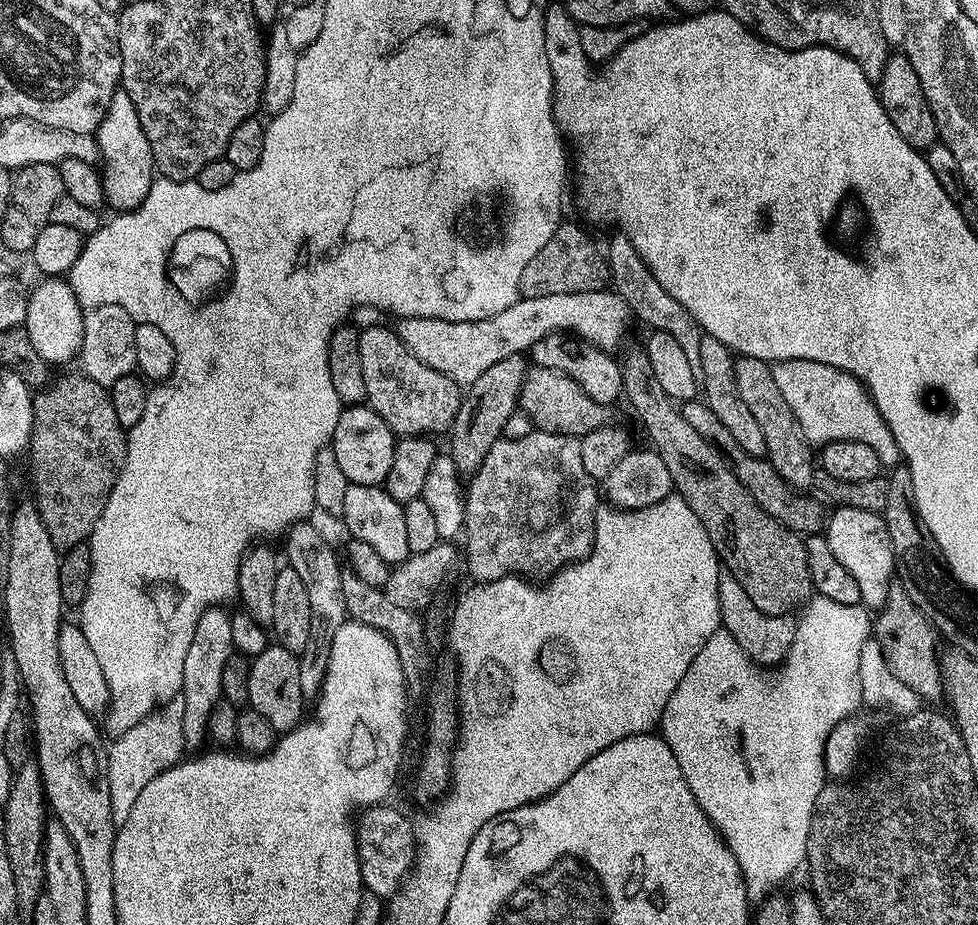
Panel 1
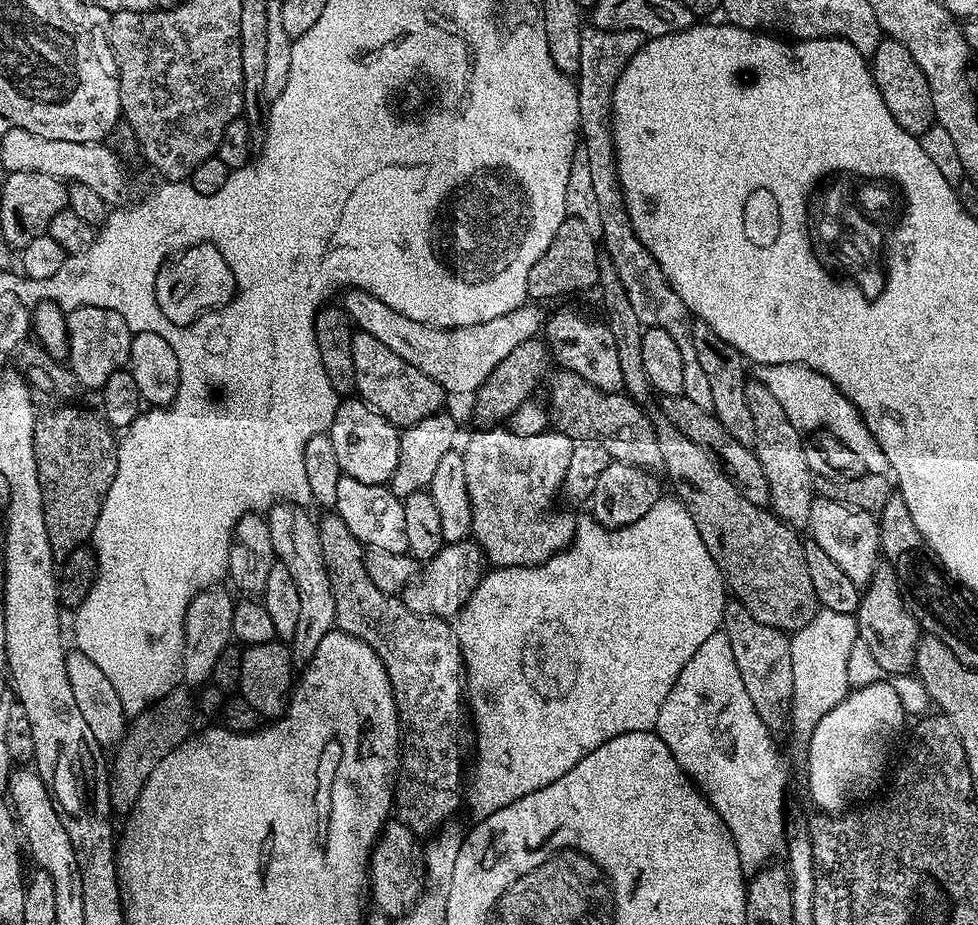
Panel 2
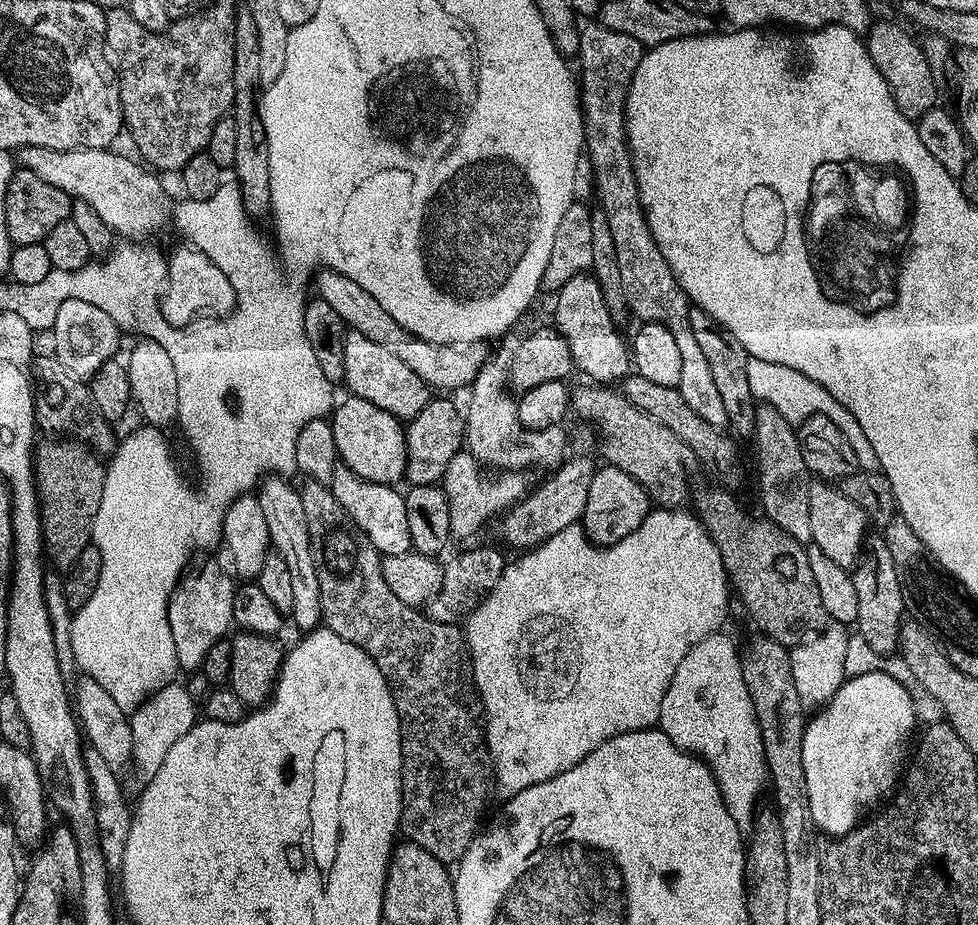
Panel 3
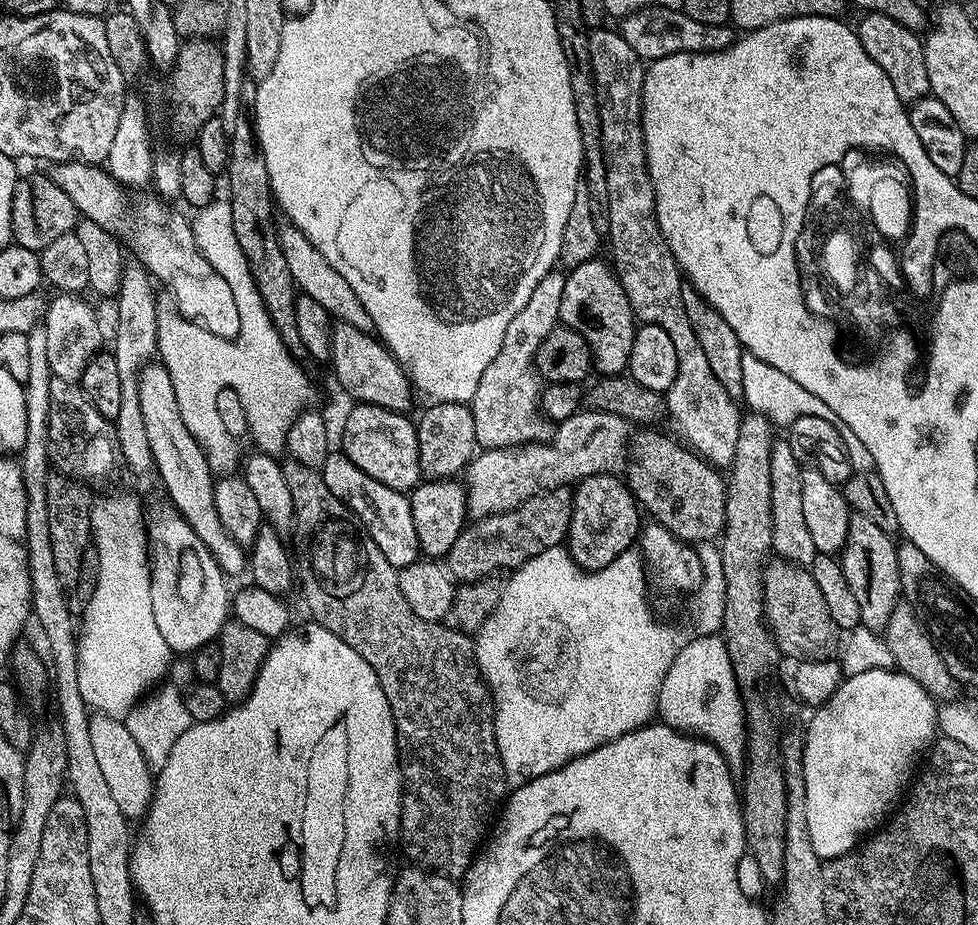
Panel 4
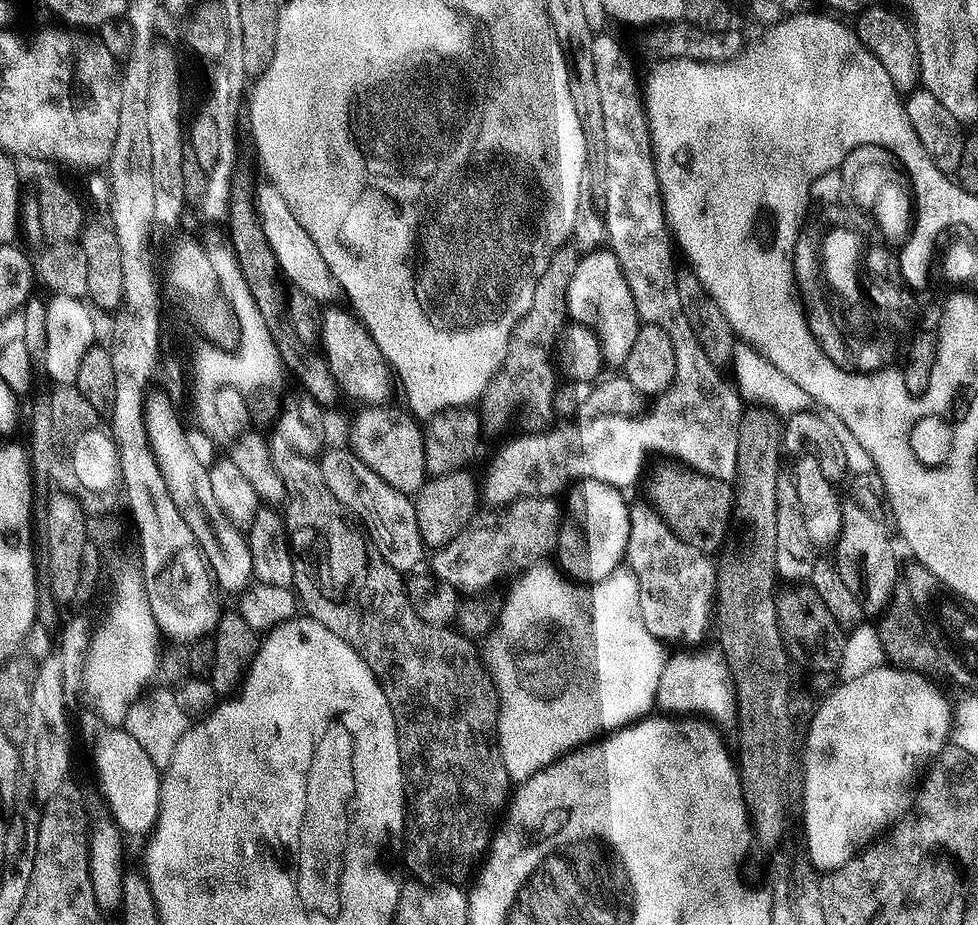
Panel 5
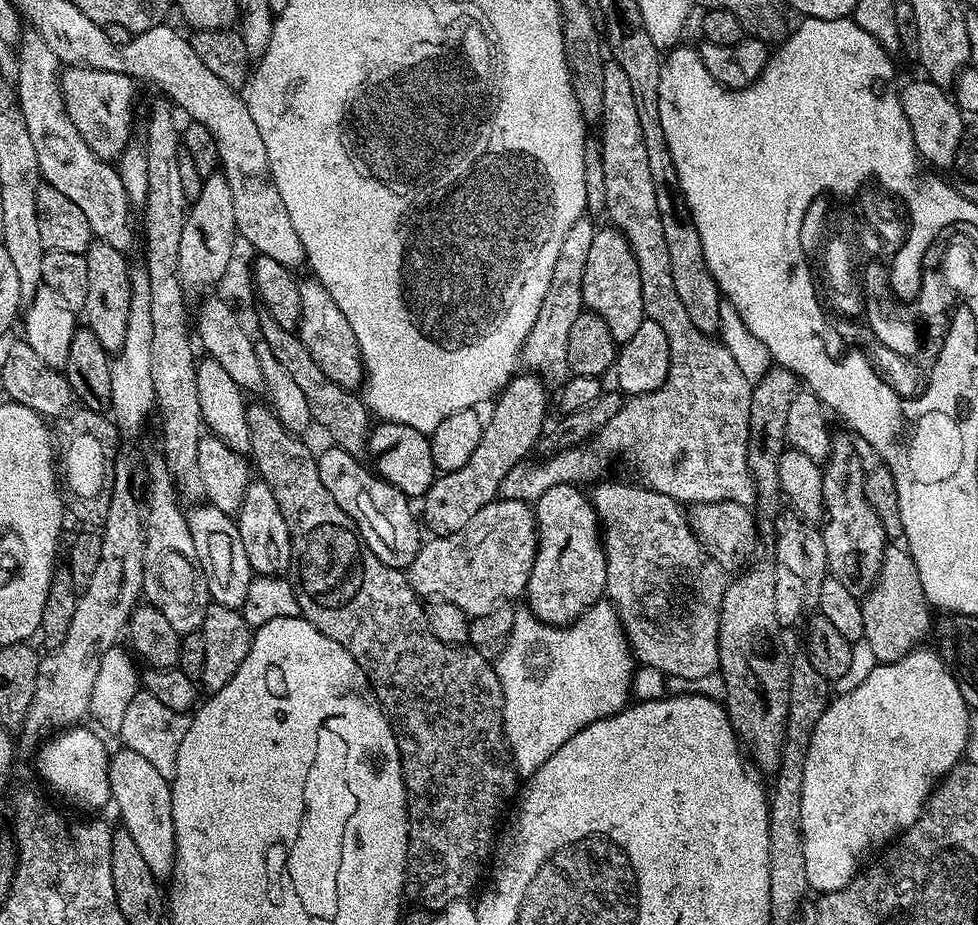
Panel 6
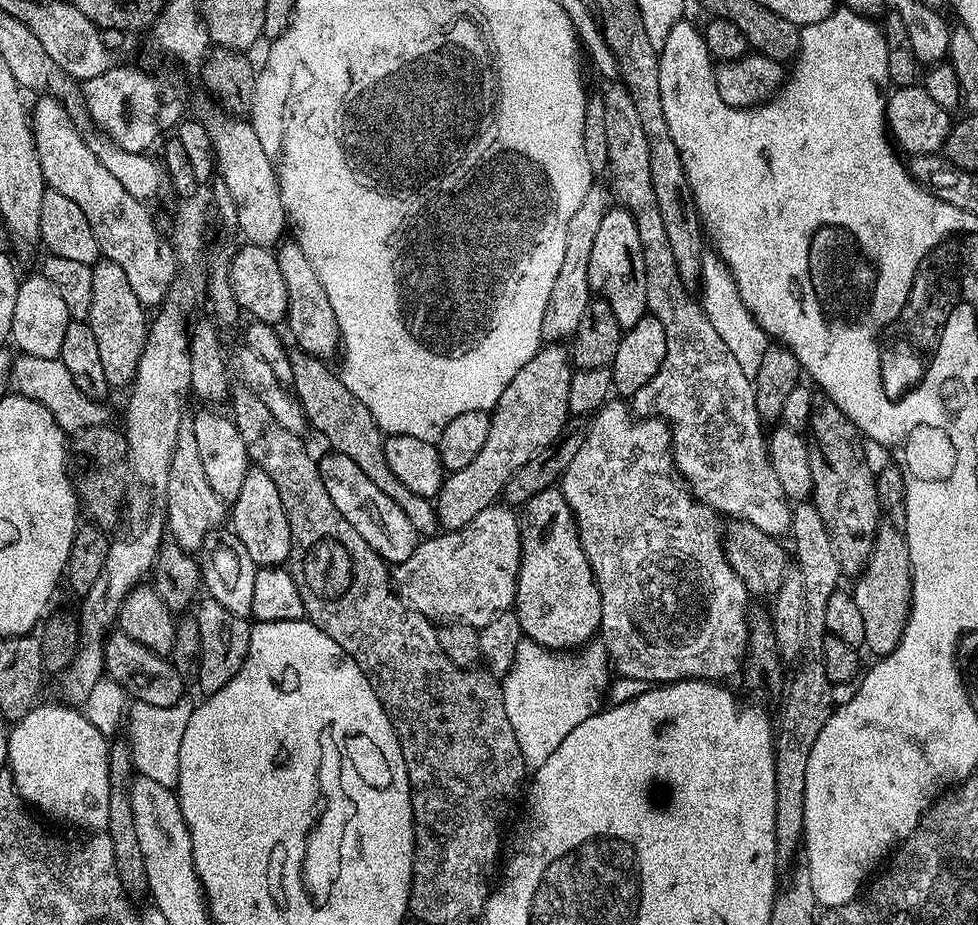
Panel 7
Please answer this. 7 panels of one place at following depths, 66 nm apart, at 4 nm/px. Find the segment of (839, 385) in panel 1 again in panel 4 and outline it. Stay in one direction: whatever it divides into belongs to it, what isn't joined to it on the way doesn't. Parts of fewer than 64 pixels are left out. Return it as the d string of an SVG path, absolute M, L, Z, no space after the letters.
M744 355L742 358L742 392L743 403L748 403L747 407L751 411L768 417L776 426L793 424L795 420L803 416L826 418L826 422L836 425L838 434L848 451L852 471L873 471L874 457L870 455L870 450L866 450L866 446L862 446L858 434L854 434L854 430L850 430L850 426L846 426L846 422L837 420L834 410L830 410L830 406L826 406L822 402L822 398L818 398L818 394L810 394L810 390L802 390L802 386L798 386L798 382L794 382L794 378L782 374L782 370L774 370L774 366L770 366L770 362L762 362L762 358L757 356Z

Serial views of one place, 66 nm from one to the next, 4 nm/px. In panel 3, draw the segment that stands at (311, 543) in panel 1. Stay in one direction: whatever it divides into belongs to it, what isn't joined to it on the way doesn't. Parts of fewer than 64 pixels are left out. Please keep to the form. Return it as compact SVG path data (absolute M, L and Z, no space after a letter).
M269 474L261 479L258 491L258 506L262 506L262 514L266 517L266 530L271 547L286 562L290 569L294 606L290 620L297 624L301 633L307 634L319 627L322 621L322 602L318 590L318 572L314 566L314 554L310 550L310 534L306 522L306 509L302 507L302 498L295 487L288 485L285 477Z

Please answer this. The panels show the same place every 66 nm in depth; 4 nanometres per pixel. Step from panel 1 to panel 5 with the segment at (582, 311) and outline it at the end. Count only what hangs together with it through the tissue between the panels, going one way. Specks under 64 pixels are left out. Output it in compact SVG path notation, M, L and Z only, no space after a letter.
M264 182L257 186L256 194L254 192L254 205L264 240L270 250L274 252L279 275L283 278L285 276L292 288L302 290L302 294L306 294L318 302L335 301L332 299L338 296L338 285L329 274L322 254L318 254L318 246L314 246L314 240L310 238L310 234L302 226L302 222L298 222L298 218L294 218L294 214L290 210L290 206L286 206L286 198L282 198L282 194L271 182Z

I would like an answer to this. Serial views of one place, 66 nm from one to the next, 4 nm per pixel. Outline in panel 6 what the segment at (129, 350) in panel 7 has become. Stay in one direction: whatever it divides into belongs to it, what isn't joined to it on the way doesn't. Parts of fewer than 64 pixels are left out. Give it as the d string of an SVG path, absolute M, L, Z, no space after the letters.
M96 240L84 253L86 258L86 302L82 309L88 315L86 326L98 334L98 342L110 354L119 352L126 338L126 322L130 318L130 263L120 248Z

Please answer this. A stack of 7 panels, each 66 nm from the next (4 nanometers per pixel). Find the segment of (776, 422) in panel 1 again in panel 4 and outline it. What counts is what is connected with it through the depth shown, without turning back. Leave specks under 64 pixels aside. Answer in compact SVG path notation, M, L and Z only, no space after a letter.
M773 439L770 450L770 518L772 519L772 551L781 561L793 566L810 566L818 555L814 538L806 527L802 511L802 465L788 445L787 439Z

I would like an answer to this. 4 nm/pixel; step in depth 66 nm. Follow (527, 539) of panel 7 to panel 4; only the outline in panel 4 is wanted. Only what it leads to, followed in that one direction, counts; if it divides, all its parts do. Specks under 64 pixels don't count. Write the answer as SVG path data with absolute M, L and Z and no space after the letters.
M597 474L587 476L575 485L566 547L572 553L573 560L585 570L604 568L617 556L629 551L641 531L641 509L627 483L620 478L616 474Z

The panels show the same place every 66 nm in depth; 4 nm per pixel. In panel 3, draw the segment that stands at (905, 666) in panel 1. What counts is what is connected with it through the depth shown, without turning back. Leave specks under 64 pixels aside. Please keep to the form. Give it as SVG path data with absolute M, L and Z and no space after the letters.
M869 535L865 539L860 559L854 565L852 572L854 590L858 594L858 618L855 627L866 642L870 642L881 658L887 657L887 652L895 653L898 648L900 625L905 619L904 595L898 582L898 574L894 570L894 558L890 558L890 550L886 550L883 535Z

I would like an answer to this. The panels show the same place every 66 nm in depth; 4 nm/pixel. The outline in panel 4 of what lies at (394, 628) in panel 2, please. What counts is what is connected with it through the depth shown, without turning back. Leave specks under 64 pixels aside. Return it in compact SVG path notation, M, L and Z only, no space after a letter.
M289 459L287 463L283 470L290 498L294 498L298 588L304 591L304 604L312 615L309 617L366 658L378 674L386 702L390 702L402 781L399 843L404 844L404 852L413 865L449 878L463 878L481 851L490 825L510 792L496 749L492 692L476 661L473 637L455 632L443 622L418 618L418 614L410 610L410 602L402 598L399 571L386 562L386 554L378 550L374 538L364 531L356 515L330 494L323 475L297 460Z

